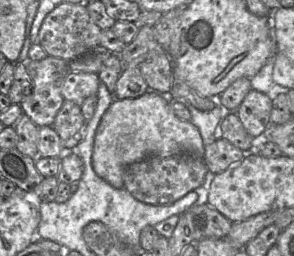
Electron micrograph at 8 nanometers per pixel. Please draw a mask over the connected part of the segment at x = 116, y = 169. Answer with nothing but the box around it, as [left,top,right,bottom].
[92,90,205,188]

